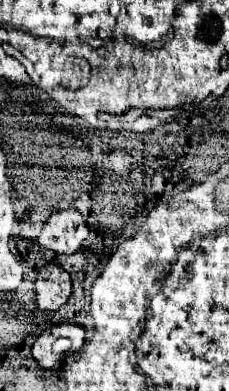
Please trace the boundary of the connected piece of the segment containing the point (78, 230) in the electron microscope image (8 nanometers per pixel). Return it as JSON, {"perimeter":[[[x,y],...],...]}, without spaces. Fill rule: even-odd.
{"perimeter":[[[77,210],[55,212],[41,224],[41,234],[35,238],[35,244],[41,250],[49,250],[55,254],[75,254],[85,244],[85,240],[89,238],[89,230],[91,230],[89,222]]]}

